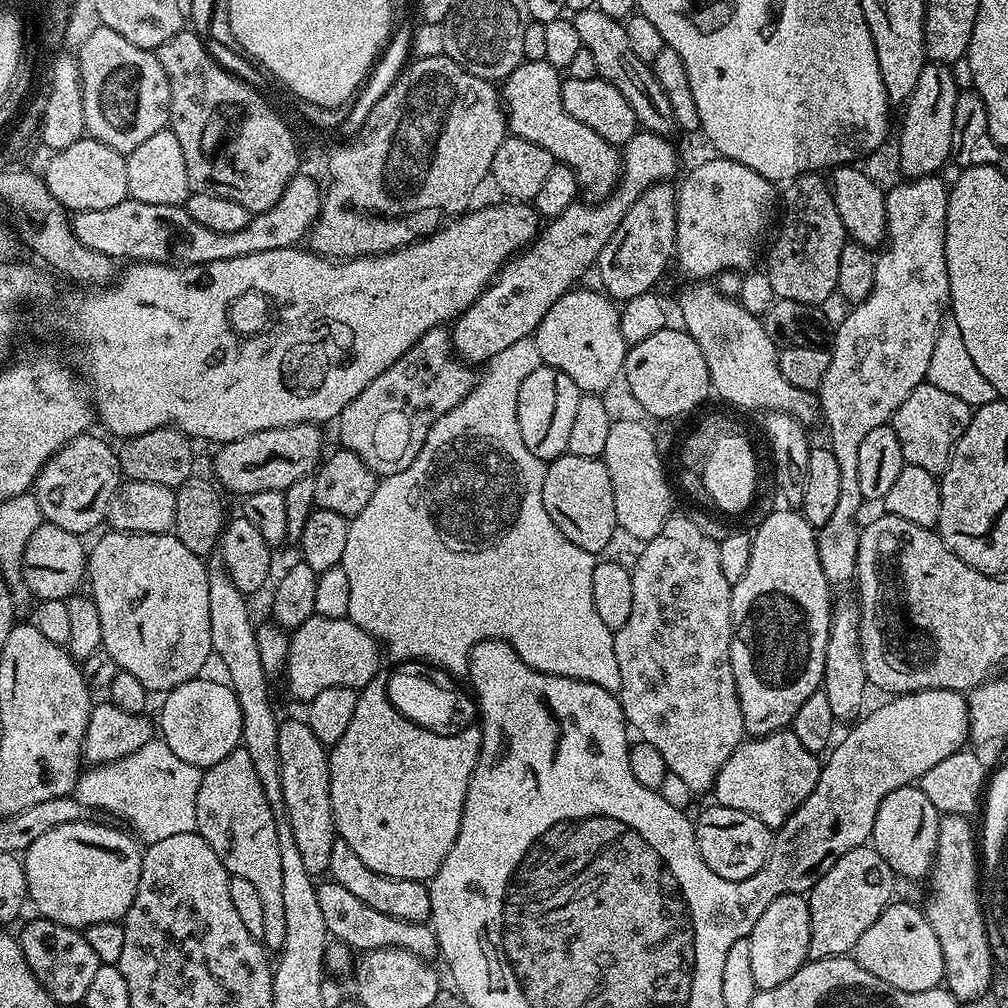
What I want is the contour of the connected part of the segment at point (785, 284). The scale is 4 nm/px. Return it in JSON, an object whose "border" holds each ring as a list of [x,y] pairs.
{"border":[[[815,172],[804,176],[796,176],[787,181],[788,188],[782,192],[782,208],[784,204],[784,221],[780,224],[780,233],[768,252],[766,271],[770,278],[770,286],[774,286],[774,294],[781,300],[793,300],[796,306],[820,306],[836,292],[838,282],[838,258],[842,258],[842,250],[846,243],[846,233],[842,226],[842,218],[838,218],[838,210],[832,201],[832,189],[827,183],[820,181]]]}

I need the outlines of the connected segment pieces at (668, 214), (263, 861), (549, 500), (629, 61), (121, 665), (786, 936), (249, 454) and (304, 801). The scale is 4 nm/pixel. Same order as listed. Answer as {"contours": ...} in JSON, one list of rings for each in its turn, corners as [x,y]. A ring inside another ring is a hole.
{"contours":[[[[661,182],[645,188],[625,207],[622,222],[618,230],[614,230],[610,242],[606,242],[598,261],[603,291],[613,301],[623,302],[653,291],[663,278],[668,263],[673,263],[676,254],[676,206],[677,189],[671,183]]],[[[243,746],[236,747],[232,753],[228,754],[226,758],[222,758],[216,765],[210,765],[203,769],[198,786],[198,798],[196,799],[196,831],[208,843],[210,850],[214,850],[214,854],[218,854],[218,862],[222,862],[222,866],[226,866],[229,877],[237,876],[238,878],[246,878],[246,882],[254,882],[254,890],[258,890],[258,898],[262,901],[262,943],[268,950],[281,948],[286,938],[286,909],[282,907],[282,854],[278,850],[276,819],[270,810],[270,804],[266,802],[264,797],[262,782],[258,782],[258,774],[254,772],[254,762],[250,760],[250,754],[246,754]]],[[[565,454],[551,461],[544,469],[542,506],[546,506],[546,514],[550,514],[554,526],[558,526],[574,546],[582,546],[587,552],[603,553],[617,535],[614,494],[603,459]]],[[[595,6],[575,13],[571,19],[574,22],[574,30],[578,30],[581,48],[590,50],[594,58],[597,77],[609,80],[618,90],[618,94],[622,94],[622,98],[630,102],[630,110],[634,110],[637,125],[646,132],[669,138],[675,137],[674,134],[677,135],[678,129],[674,110],[670,110],[670,98],[666,98],[662,86],[658,86],[651,64],[642,62],[642,58],[634,54],[630,42],[626,39],[623,23],[610,18],[610,14],[602,14],[602,10],[598,10]]],[[[108,530],[108,533],[97,542],[91,545],[86,556],[86,580],[92,583],[90,595],[98,606],[98,618],[102,618],[102,646],[114,658],[117,669],[122,672],[134,674],[143,688],[149,693],[167,694],[182,683],[188,680],[195,680],[201,675],[200,672],[207,662],[208,656],[213,655],[212,643],[210,642],[210,586],[208,585],[208,566],[201,557],[195,556],[186,546],[182,546],[180,539],[174,534],[146,534],[145,532],[118,532]]],[[[788,892],[785,896],[776,896],[766,910],[762,910],[758,922],[754,922],[754,930],[746,938],[750,942],[750,970],[754,974],[754,982],[761,992],[774,986],[782,986],[808,960],[810,946],[810,910],[807,899],[803,895]]],[[[295,424],[292,427],[255,431],[254,434],[232,440],[216,450],[213,477],[223,491],[228,490],[238,496],[260,493],[262,490],[284,491],[302,477],[311,475],[321,463],[320,431],[314,424]]],[[[284,718],[280,720],[278,730],[278,758],[282,774],[284,815],[288,817],[290,830],[294,830],[294,846],[298,846],[298,854],[302,854],[306,870],[316,878],[319,877],[319,872],[327,873],[330,854],[338,839],[330,802],[328,752],[325,744],[314,738],[314,730],[310,730],[310,726],[303,719]]]]}

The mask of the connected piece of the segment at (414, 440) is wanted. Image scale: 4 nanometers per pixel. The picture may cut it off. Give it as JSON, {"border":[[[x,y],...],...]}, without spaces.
{"border":[[[431,328],[390,370],[382,370],[382,374],[340,412],[338,425],[343,451],[358,454],[380,478],[406,470],[406,466],[418,458],[418,450],[422,450],[422,442],[434,421],[454,410],[454,406],[472,392],[472,372],[473,369],[454,354],[449,329]]]}

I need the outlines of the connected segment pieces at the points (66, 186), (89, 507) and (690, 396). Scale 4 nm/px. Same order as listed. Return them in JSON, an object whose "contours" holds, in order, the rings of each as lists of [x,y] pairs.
{"contours":[[[[81,138],[51,157],[53,160],[42,169],[44,184],[54,194],[54,198],[69,213],[75,214],[86,210],[110,210],[110,206],[118,206],[118,202],[129,199],[126,186],[126,159],[110,146],[91,138]]],[[[85,434],[74,438],[62,450],[58,450],[42,466],[34,485],[34,493],[38,506],[41,508],[43,519],[54,526],[62,526],[62,530],[70,530],[77,534],[92,532],[101,523],[105,523],[108,507],[114,498],[117,488],[122,483],[122,473],[120,471],[120,458],[115,447],[111,448],[105,437]]],[[[680,326],[663,328],[643,342],[631,345],[624,360],[622,380],[628,383],[627,391],[640,403],[641,409],[661,420],[672,420],[694,411],[712,392],[706,358],[702,358],[698,342]]]]}

